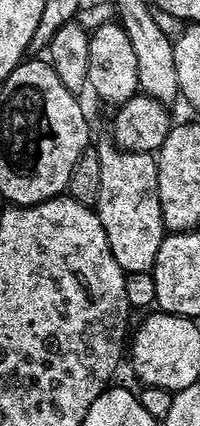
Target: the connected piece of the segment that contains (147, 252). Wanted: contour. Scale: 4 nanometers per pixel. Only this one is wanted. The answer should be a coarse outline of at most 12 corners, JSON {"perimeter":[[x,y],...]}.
{"perimeter":[[95,145],[95,210],[126,274],[151,272],[166,229],[151,152]]}

